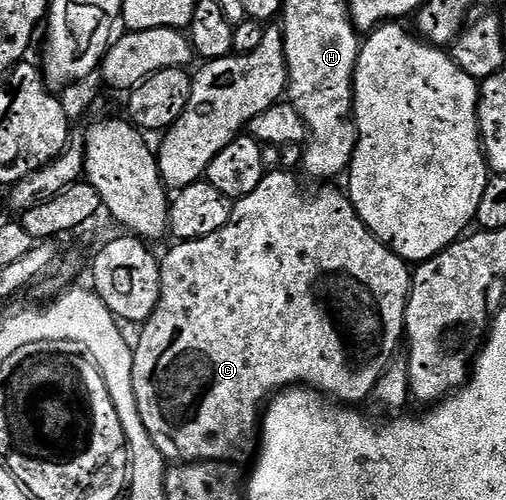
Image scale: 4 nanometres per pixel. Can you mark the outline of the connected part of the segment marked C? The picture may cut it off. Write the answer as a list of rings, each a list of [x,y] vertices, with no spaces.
[[[278,169],[265,174],[263,181],[259,181],[259,186],[252,193],[247,193],[247,197],[236,200],[233,204],[233,212],[231,213],[231,221],[227,221],[227,225],[223,225],[223,229],[219,229],[219,233],[211,233],[211,237],[199,237],[198,239],[186,239],[184,241],[174,242],[173,248],[166,253],[165,259],[160,260],[161,265],[161,292],[159,293],[159,301],[155,305],[155,313],[151,313],[151,317],[140,328],[141,336],[138,337],[137,343],[133,347],[133,384],[135,385],[135,401],[139,401],[139,417],[143,417],[143,425],[147,425],[147,433],[157,440],[158,444],[166,445],[170,443],[179,454],[185,455],[186,464],[192,465],[202,461],[237,461],[240,455],[245,455],[249,450],[254,450],[255,440],[259,435],[259,420],[263,415],[263,407],[266,401],[273,398],[274,394],[282,389],[288,389],[294,385],[308,385],[326,396],[332,397],[334,400],[340,401],[345,405],[361,405],[365,398],[372,396],[377,390],[377,382],[383,373],[393,362],[398,354],[397,346],[402,346],[403,336],[405,335],[405,310],[407,309],[407,301],[409,300],[409,288],[411,286],[411,267],[405,260],[400,259],[396,253],[385,243],[379,242],[371,233],[369,226],[362,221],[359,213],[353,207],[353,203],[349,200],[348,194],[344,190],[336,191],[333,185],[321,185],[318,191],[304,191],[301,183],[297,180],[298,176],[292,171]]]

